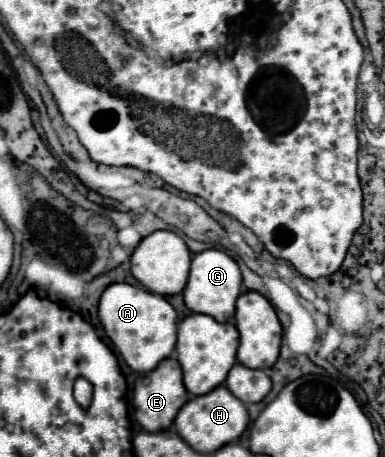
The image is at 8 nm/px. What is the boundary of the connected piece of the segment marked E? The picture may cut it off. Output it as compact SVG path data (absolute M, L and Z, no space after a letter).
M165 358L155 370L149 374L143 374L135 382L133 390L133 406L135 406L135 418L137 422L149 430L149 432L161 432L167 430L181 406L189 400L189 394L183 386L183 374L181 374L181 364L175 358Z

